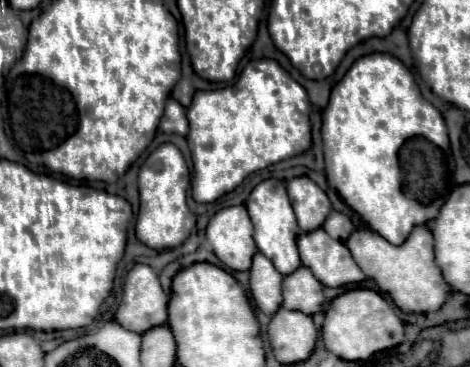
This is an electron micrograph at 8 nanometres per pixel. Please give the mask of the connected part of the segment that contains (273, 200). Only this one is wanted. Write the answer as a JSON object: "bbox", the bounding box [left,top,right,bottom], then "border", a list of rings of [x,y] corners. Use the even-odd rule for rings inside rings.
{"bbox":[245,178,301,276],"border":[[[275,178],[263,180],[261,184],[257,184],[253,188],[245,206],[247,206],[247,212],[253,222],[253,238],[255,238],[259,252],[265,254],[277,266],[277,270],[281,270],[281,274],[285,274],[285,276],[291,274],[293,270],[297,270],[301,266],[297,244],[295,244],[299,226],[297,226],[297,220],[295,220],[295,214],[293,214],[293,208],[291,208],[287,190],[285,190],[285,182],[275,180]]]}

